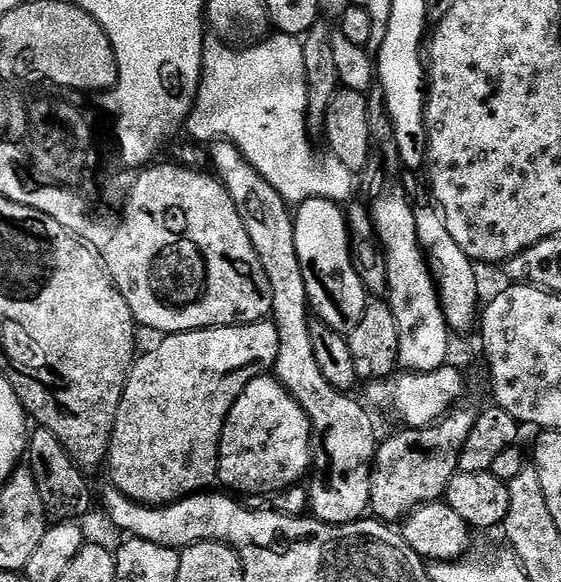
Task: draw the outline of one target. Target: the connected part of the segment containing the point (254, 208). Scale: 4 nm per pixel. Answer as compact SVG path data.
M212 141L209 162L215 165L214 177L229 192L241 216L241 224L245 224L245 232L249 232L249 240L253 240L257 260L261 260L261 268L265 268L265 276L269 276L269 288L273 292L269 318L277 328L279 341L274 377L298 400L311 421L313 469L309 474L310 513L320 522L334 526L360 521L371 504L371 468L377 449L375 426L367 415L368 407L351 398L355 396L350 393L333 388L333 384L325 380L313 356L313 340L309 337L313 315L307 304L301 260L297 260L292 207L279 195L277 188L273 188L273 184L269 184L269 180L265 180L249 160L245 160L233 143Z

